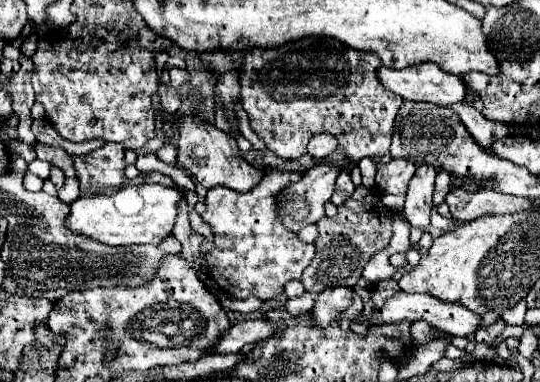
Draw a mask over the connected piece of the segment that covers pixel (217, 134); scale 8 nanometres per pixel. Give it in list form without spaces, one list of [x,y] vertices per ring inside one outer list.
[[[181,115],[177,119],[177,133],[177,165],[187,169],[205,189],[225,185],[235,191],[249,191],[251,187],[255,187],[255,183],[259,183],[261,171],[245,161],[243,155],[237,151],[237,141],[215,125],[203,121],[197,115]]]

